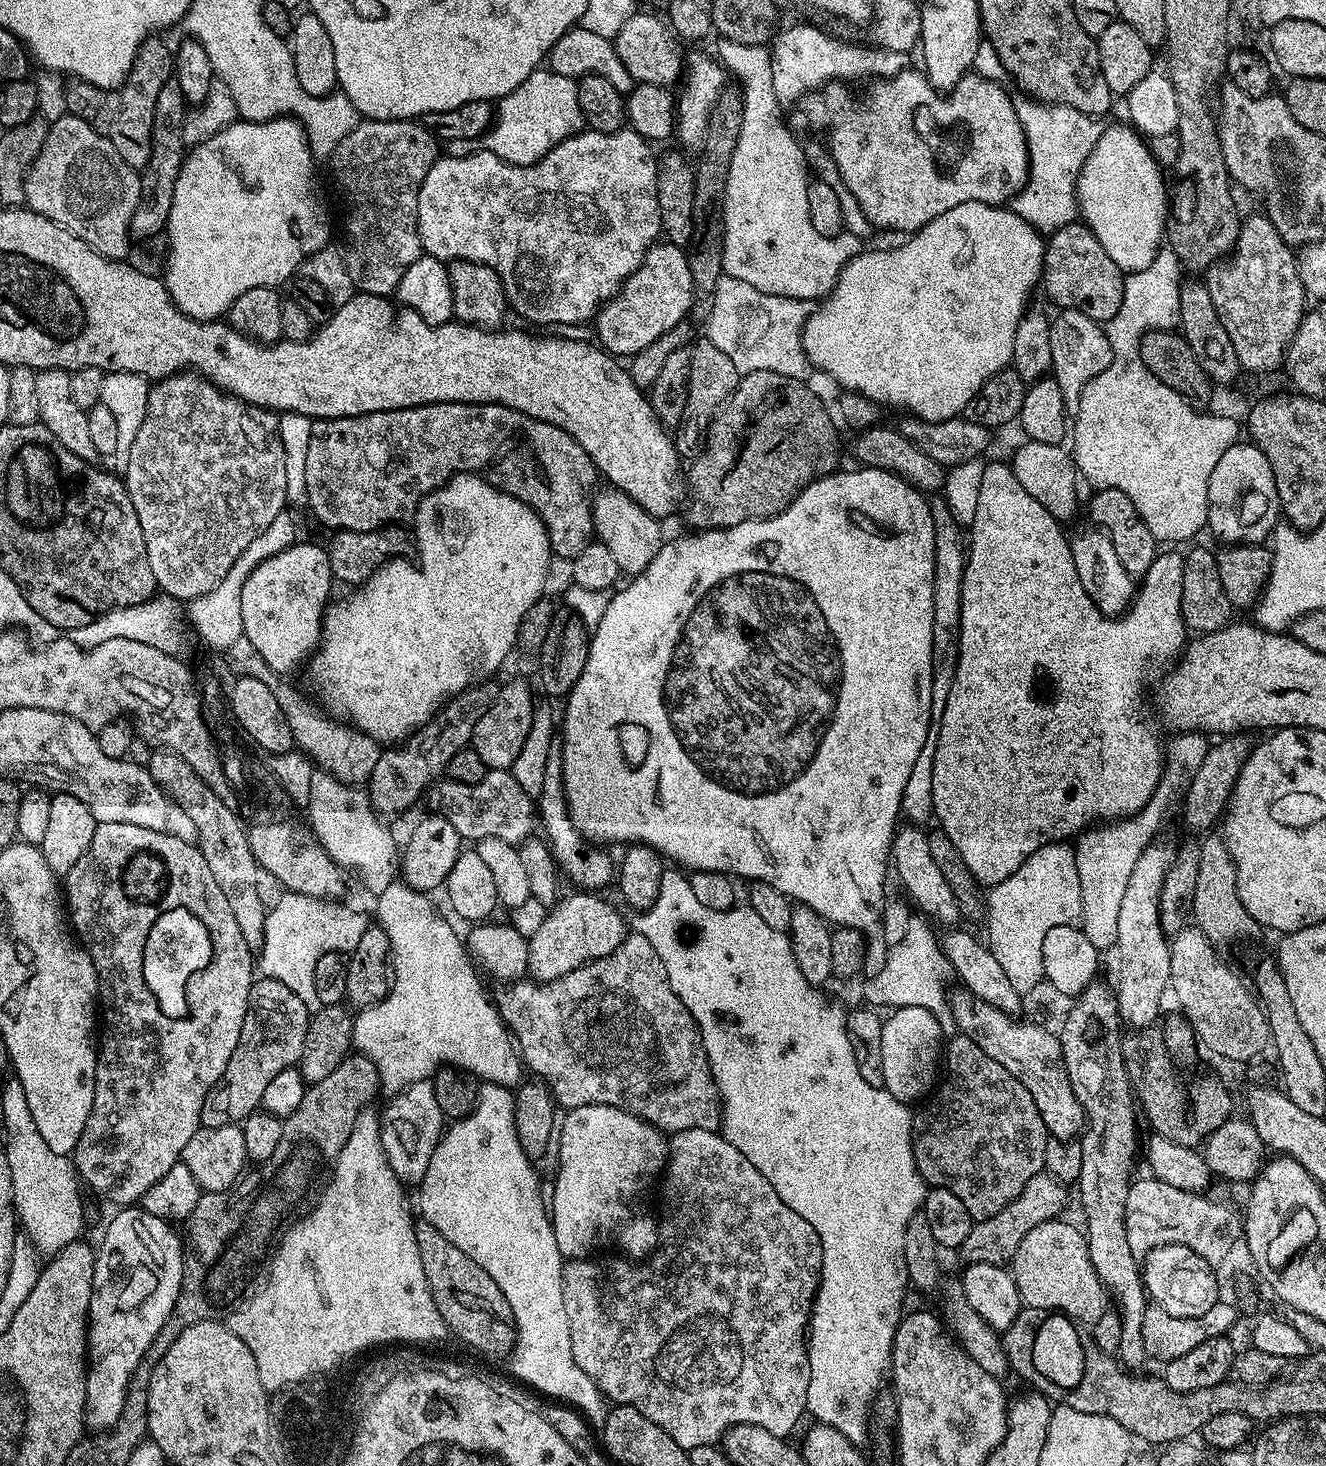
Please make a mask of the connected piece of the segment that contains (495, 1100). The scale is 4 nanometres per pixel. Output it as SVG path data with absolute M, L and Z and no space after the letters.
M393 882L387 884L375 899L376 916L380 919L377 920L378 927L386 930L390 938L392 986L384 999L377 1004L369 1004L359 1013L360 1016L353 1019L352 1043L355 1051L372 1060L380 1075L380 1088L388 1094L402 1092L414 1082L429 1079L441 1066L451 1066L468 1074L473 1072L492 1083L479 1085L471 1111L457 1119L453 1123L456 1125L452 1129L449 1127L436 1143L430 1166L426 1166L426 1174L418 1185L418 1212L437 1224L461 1248L476 1256L484 1264L491 1283L500 1280L499 1284L504 1284L503 1293L508 1292L507 1297L512 1296L512 1304L516 1304L516 1308L524 1308L524 1316L533 1319L532 1324L540 1324L540 1328L556 1328L556 1324L560 1324L562 1305L562 1257L553 1244L556 1235L552 1229L552 1217L546 1207L545 1193L544 1196L540 1193L540 1180L532 1169L535 1168L533 1161L528 1159L518 1142L514 1126L513 1089L500 1085L516 1086L522 1080L522 1060L514 1047L513 1037L489 993L488 996L484 993L472 969L473 961L465 943L432 909L429 897L409 884Z

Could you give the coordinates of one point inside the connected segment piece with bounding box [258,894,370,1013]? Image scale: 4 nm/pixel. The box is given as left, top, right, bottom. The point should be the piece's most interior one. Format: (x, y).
(297, 932)

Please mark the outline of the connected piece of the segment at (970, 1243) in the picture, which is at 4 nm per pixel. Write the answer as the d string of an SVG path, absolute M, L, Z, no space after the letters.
M1041 1174L1034 1177L1024 1187L1022 1194L1018 1194L1018 1198L1014 1198L1005 1208L998 1210L994 1218L973 1223L966 1242L958 1249L959 1255L964 1255L968 1264L1007 1265L1018 1250L1018 1242L1022 1242L1022 1238L1026 1238L1026 1234L1034 1230L1034 1226L1057 1219L1063 1213L1060 1211L1068 1200L1068 1192L1069 1189L1053 1176Z

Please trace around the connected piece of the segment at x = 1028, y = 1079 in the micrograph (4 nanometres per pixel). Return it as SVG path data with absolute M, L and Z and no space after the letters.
M959 991L950 996L950 1016L955 1027L963 1035L978 1042L978 1046L982 1046L990 1058L1006 1066L1006 1070L1010 1070L1010 1074L1017 1076L1022 1086L1030 1090L1030 1098L1034 1098L1034 1106L1038 1106L1038 1114L1042 1114L1042 1122L1048 1128L1049 1137L1058 1140L1079 1137L1086 1124L1084 1111L1068 1081L1059 1039L1043 1026L1023 1019L1015 1020L1015 1015L988 1005L971 992Z

